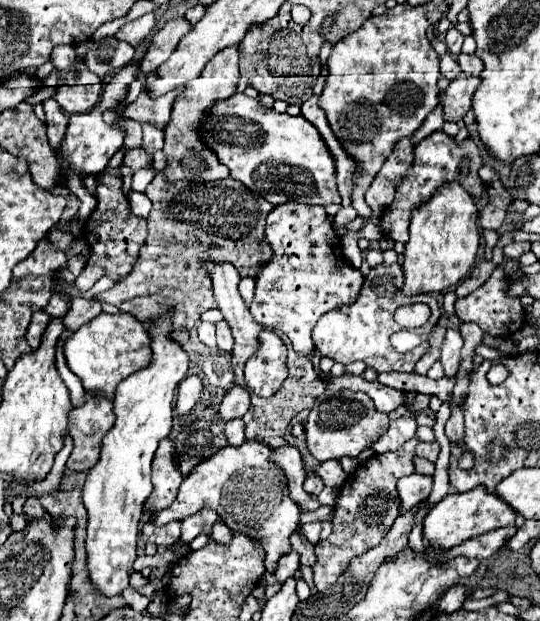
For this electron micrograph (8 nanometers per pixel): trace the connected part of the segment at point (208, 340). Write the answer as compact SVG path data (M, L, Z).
M200 323L198 327L198 339L208 345L208 347L216 347L216 333L214 333L214 325L212 323Z

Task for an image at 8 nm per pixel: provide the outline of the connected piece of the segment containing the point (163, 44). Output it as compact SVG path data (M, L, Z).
M172 19L168 21L158 33L154 33L144 57L140 59L140 71L146 75L151 71L156 71L168 57L170 53L176 49L178 41L192 29L192 25L184 19Z

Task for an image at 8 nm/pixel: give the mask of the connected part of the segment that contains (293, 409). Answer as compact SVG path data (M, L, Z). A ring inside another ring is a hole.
M288 361L288 379L284 381L282 389L272 395L270 399L262 399L252 395L250 409L242 417L246 423L246 439L264 439L264 437L282 437L286 433L288 423L294 415L298 415L302 409L312 409L316 403L316 397L324 393L324 383L316 377L314 367L310 361Z

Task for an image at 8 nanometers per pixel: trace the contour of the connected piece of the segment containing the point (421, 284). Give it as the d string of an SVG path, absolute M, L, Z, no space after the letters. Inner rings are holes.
M456 181L440 187L432 199L412 209L410 239L404 249L404 295L438 293L456 289L468 271L476 263L476 251L480 243L478 233L478 209L470 193Z

